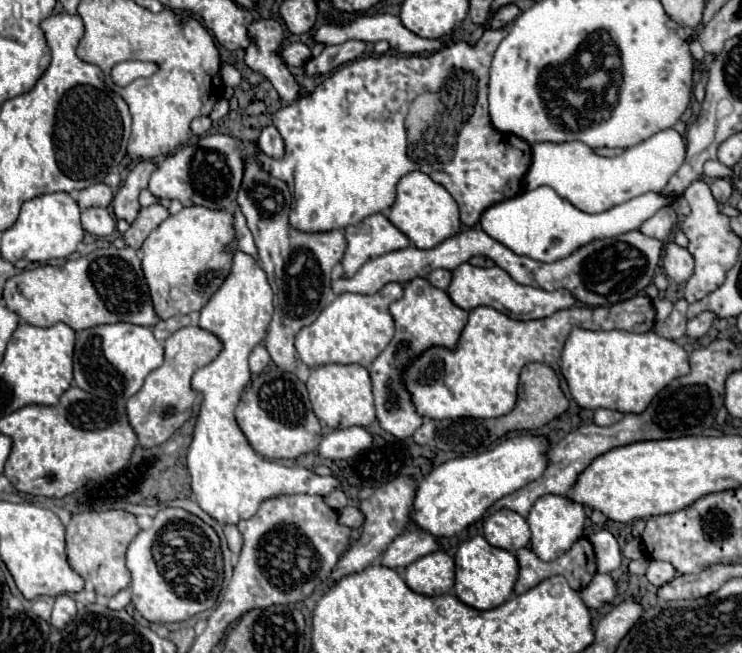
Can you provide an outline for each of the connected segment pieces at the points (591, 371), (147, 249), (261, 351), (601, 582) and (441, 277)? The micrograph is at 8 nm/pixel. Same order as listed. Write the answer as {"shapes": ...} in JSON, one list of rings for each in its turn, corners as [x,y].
{"shapes":[[[[580,327],[570,333],[564,345],[560,369],[580,407],[620,413],[642,413],[674,377],[690,373],[688,353],[678,343],[658,337],[654,331],[640,335],[618,329],[586,331]]],[[[200,205],[184,207],[154,229],[142,245],[142,269],[158,317],[200,311],[230,275],[234,255],[228,247],[236,247],[236,241],[234,215]]],[[[256,345],[252,355],[250,355],[250,371],[252,373],[260,373],[268,363],[270,363],[270,355],[268,355],[266,347],[264,345]]],[[[596,573],[594,579],[588,583],[586,589],[580,591],[584,603],[590,607],[590,609],[600,609],[604,603],[610,603],[614,597],[616,597],[616,583],[610,575],[602,575],[602,573]]],[[[436,269],[434,273],[428,273],[426,279],[430,281],[430,285],[434,285],[438,289],[446,289],[450,283],[450,277],[452,277],[452,273],[448,269]]]]}

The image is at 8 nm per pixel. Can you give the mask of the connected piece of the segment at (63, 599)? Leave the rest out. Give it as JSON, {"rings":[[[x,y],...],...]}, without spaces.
{"rings":[[[58,595],[56,603],[54,603],[54,611],[52,611],[50,623],[56,629],[64,629],[66,625],[70,625],[70,621],[74,621],[74,613],[76,613],[74,599],[70,595]]]}

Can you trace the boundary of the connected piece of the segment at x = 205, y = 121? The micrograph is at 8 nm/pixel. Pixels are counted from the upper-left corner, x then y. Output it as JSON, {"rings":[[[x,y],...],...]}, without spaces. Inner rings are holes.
{"rings":[[[198,117],[198,119],[194,119],[194,121],[192,121],[192,133],[194,133],[194,135],[198,135],[198,137],[206,135],[206,133],[210,131],[210,127],[212,127],[210,117]]]}

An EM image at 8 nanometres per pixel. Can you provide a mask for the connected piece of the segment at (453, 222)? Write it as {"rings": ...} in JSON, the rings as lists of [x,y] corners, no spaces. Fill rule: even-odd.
{"rings":[[[412,171],[398,183],[396,201],[388,211],[388,219],[418,247],[432,249],[440,245],[446,237],[454,237],[460,231],[460,213],[452,195],[438,183],[434,183],[428,175],[420,171]]]}

